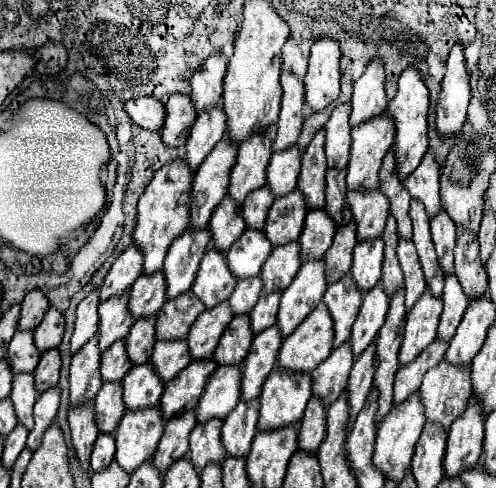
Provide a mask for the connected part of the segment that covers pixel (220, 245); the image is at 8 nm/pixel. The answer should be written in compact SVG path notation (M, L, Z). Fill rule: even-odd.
M228 196L216 206L212 218L210 218L210 230L212 230L212 246L226 252L244 232L246 222L240 214L240 204L232 202Z

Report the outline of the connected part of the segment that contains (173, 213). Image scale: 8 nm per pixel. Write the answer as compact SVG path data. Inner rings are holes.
M176 158L162 166L146 186L138 202L138 224L134 228L134 244L144 252L144 274L154 274L162 268L168 246L188 228L188 190L192 190L192 170L184 158Z

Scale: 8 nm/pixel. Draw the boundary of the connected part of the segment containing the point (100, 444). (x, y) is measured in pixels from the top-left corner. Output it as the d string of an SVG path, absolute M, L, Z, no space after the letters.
M98 434L98 440L92 450L92 460L90 460L92 470L94 472L104 470L114 460L114 452L116 452L114 434Z

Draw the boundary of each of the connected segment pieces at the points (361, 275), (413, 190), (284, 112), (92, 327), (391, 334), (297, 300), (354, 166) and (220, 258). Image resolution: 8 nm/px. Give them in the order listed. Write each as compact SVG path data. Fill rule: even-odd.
M376 238L376 242L358 242L354 248L354 262L352 262L352 276L360 290L370 290L382 274L382 254L384 242Z
M428 150L420 162L420 166L404 180L410 196L420 200L426 206L430 216L438 214L440 210L440 194L438 194L438 178L440 178L440 164L436 162L434 154Z
M284 68L280 82L284 88L284 96L282 96L282 108L280 108L280 120L278 120L278 134L272 144L274 152L282 152L290 148L292 144L296 144L300 130L302 130L302 122L304 122L304 114L302 114L304 82L302 78L294 76L290 70Z
M94 288L76 308L76 328L74 336L70 340L70 350L78 352L88 338L92 338L98 332L98 304L100 304L100 288Z
M404 288L396 290L396 294L390 298L390 308L386 314L386 322L378 332L376 338L376 354L378 354L378 370L374 376L374 386L380 392L378 398L378 412L376 420L382 420L388 410L392 408L392 386L394 386L394 374L398 370L398 352L400 352L400 342L404 338L404 320L406 320L406 310L404 310Z
M324 260L304 262L294 278L294 282L282 292L280 310L278 310L278 326L282 336L290 336L298 324L316 308L322 300L326 284L326 264Z
M388 110L380 118L372 118L372 122L354 126L346 176L348 190L378 188L378 170L394 136L396 128L392 126L392 118L388 118Z
M210 246L200 262L200 270L192 284L192 292L204 302L206 308L214 308L216 304L230 298L236 282L238 278L232 278L232 272L228 270L226 254L220 254Z

